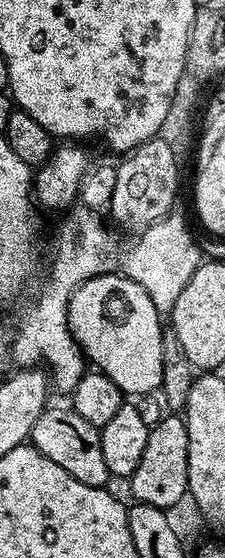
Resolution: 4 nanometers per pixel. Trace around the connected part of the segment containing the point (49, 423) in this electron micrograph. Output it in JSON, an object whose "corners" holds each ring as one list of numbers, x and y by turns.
{"corners":[[48,406,41,418,33,422,33,430,29,437,30,443,49,462,57,462,61,470,73,474,77,482,85,482,85,486,101,488,112,479,111,471,105,466,105,453,101,450,101,431,90,422,85,422,81,414,77,414,70,406,55,408]]}

